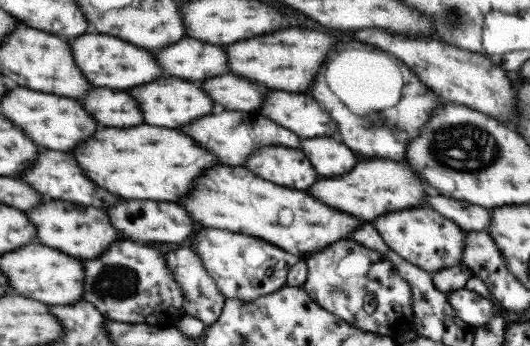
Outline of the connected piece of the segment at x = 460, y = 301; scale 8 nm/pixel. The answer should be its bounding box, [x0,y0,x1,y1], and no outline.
[447,287,497,328]

